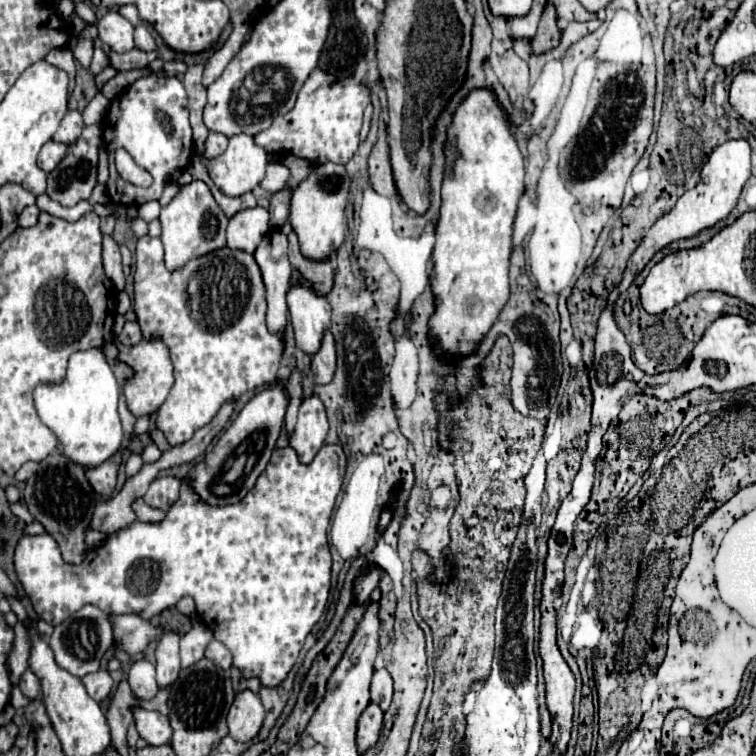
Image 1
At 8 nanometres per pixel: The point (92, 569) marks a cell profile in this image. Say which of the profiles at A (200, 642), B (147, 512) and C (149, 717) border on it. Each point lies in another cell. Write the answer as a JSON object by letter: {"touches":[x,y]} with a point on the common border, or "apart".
{"A":{"touches":[207,626]},"B":{"touches":[153,522]},"C":"apart"}

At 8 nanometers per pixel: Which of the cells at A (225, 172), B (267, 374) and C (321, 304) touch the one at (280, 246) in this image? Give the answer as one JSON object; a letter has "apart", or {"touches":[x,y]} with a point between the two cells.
{"A":"apart","B":{"touches":[265,297]},"C":{"touches":[286,304]}}

